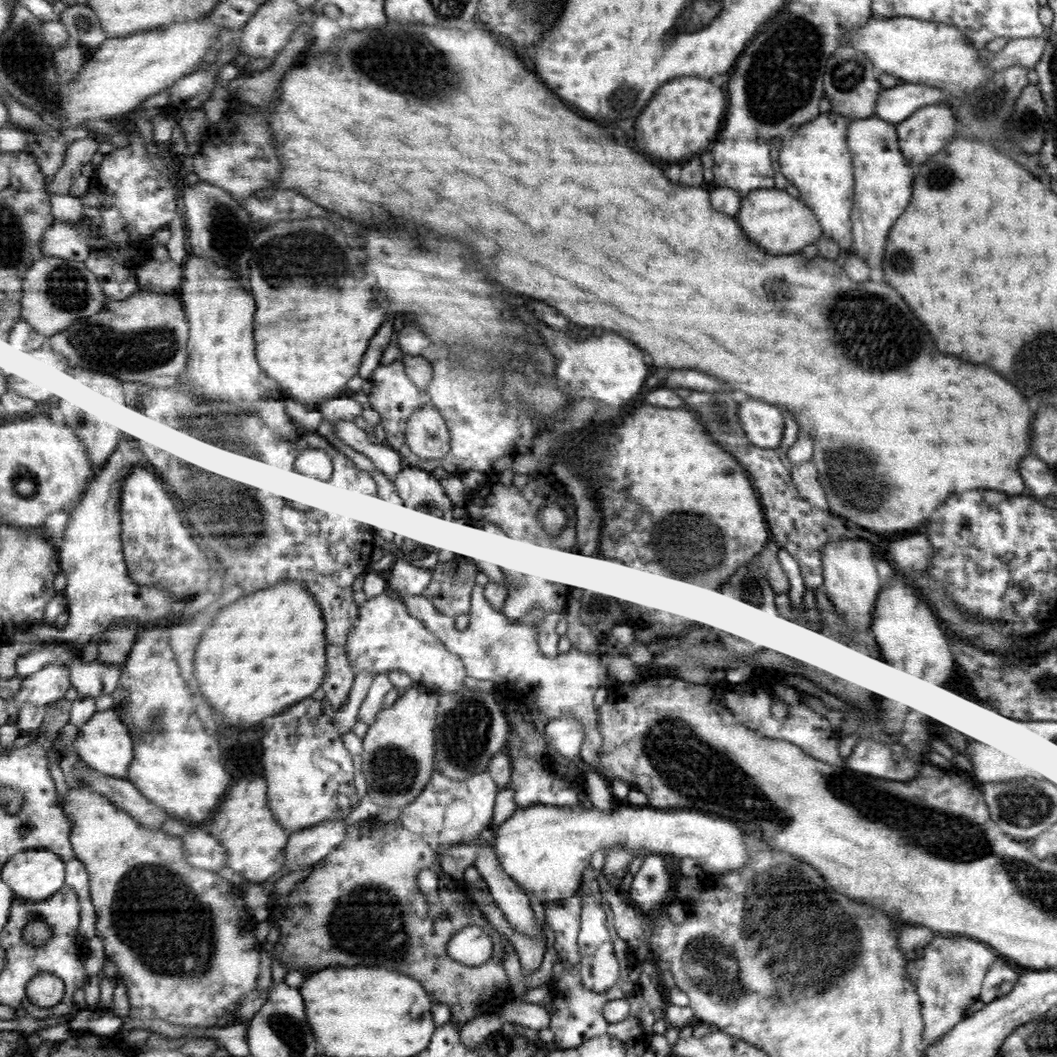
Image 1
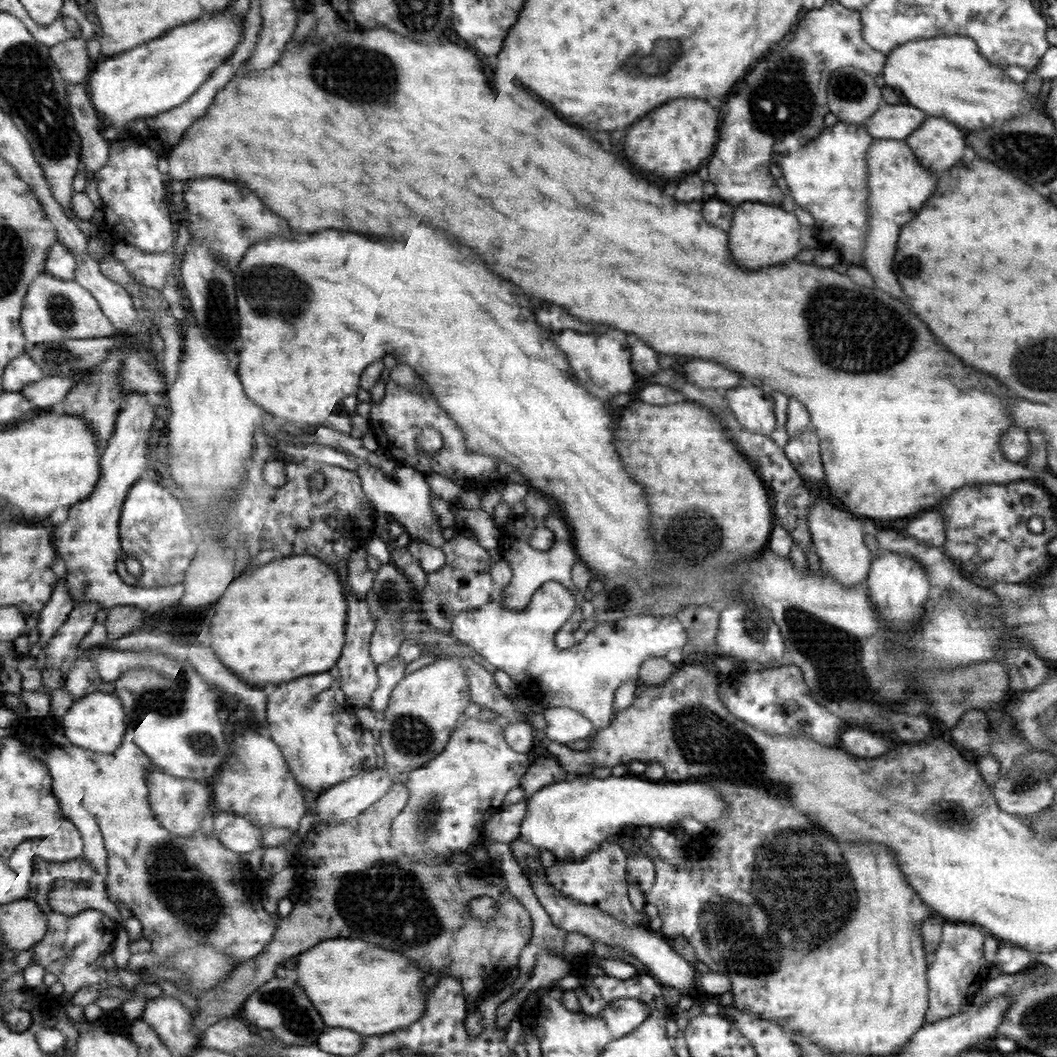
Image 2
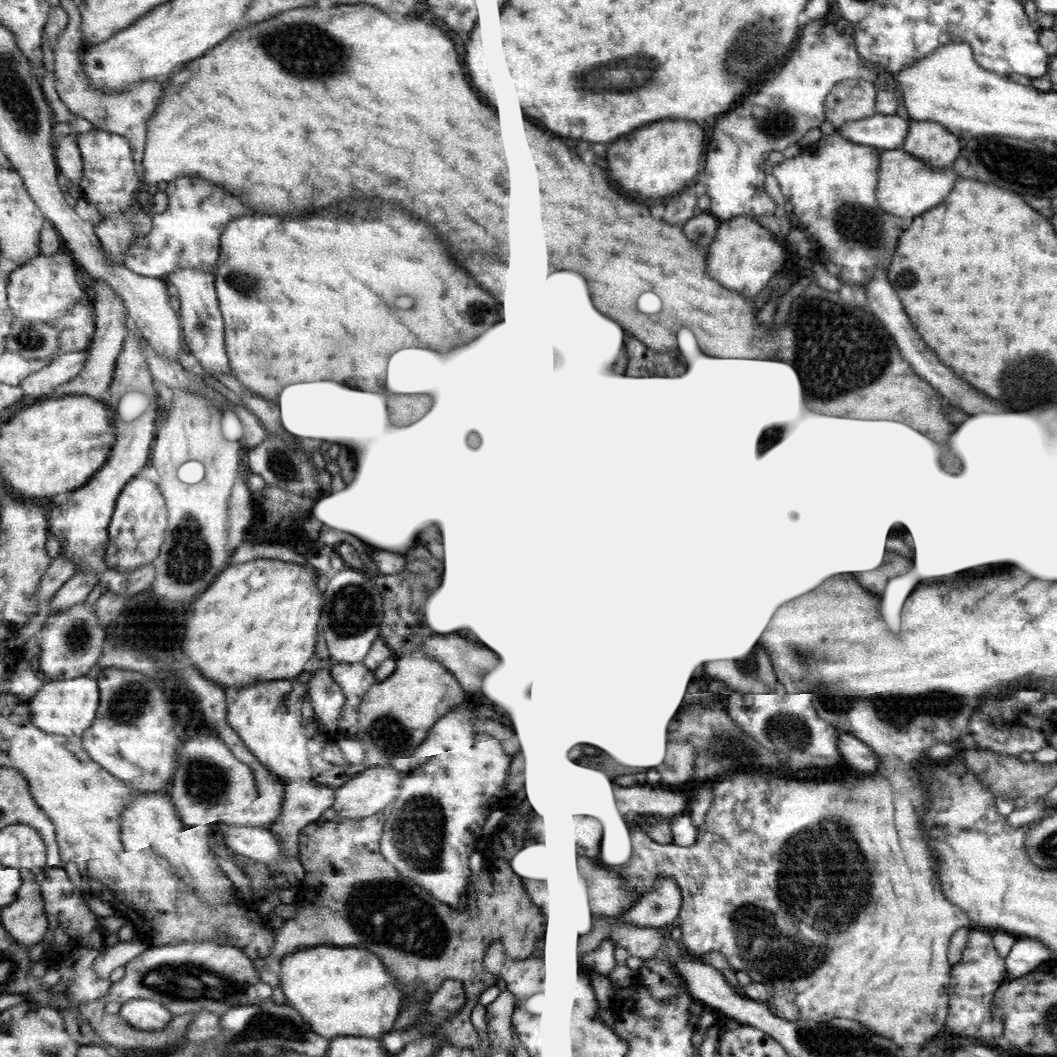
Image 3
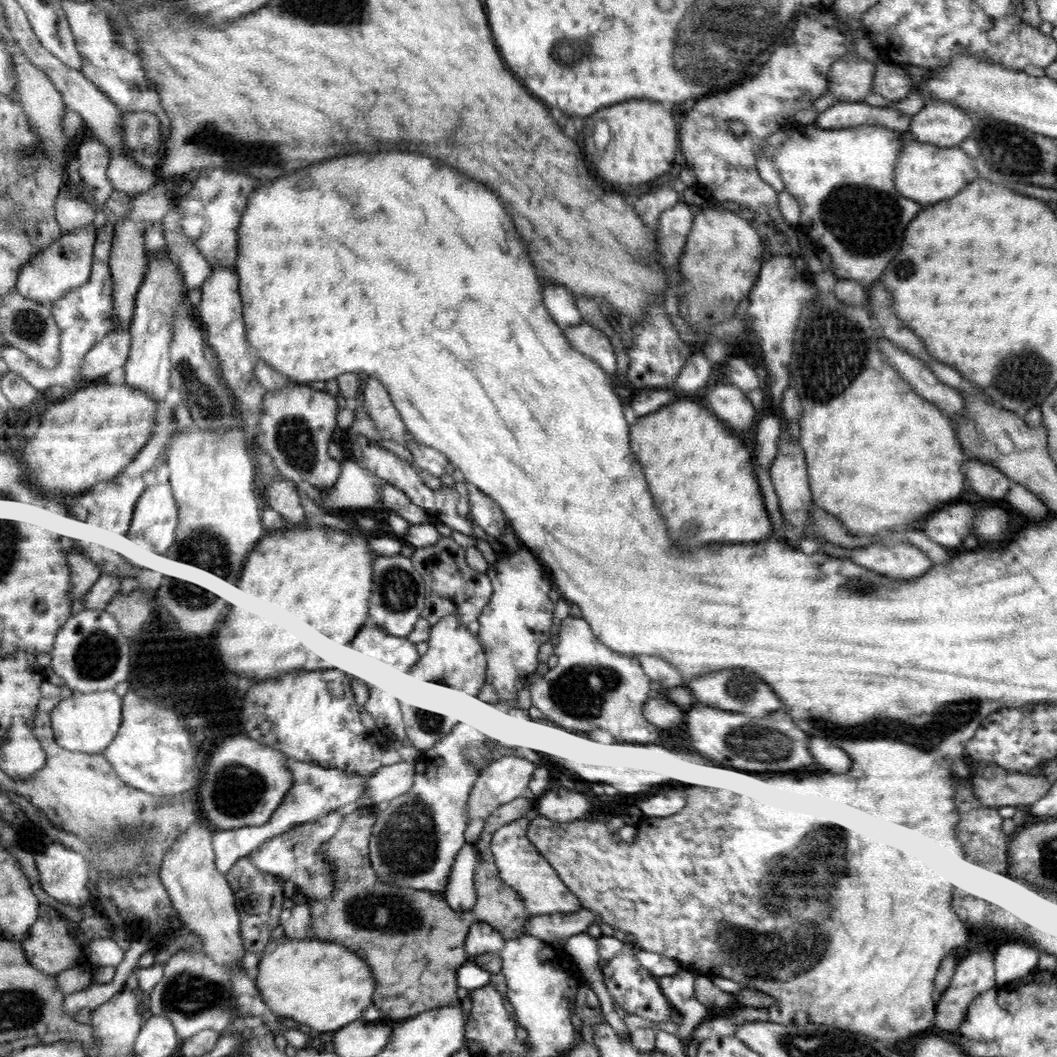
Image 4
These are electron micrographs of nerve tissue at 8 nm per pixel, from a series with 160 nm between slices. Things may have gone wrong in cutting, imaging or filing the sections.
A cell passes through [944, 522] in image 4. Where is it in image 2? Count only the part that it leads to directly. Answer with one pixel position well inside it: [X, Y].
[930, 529]

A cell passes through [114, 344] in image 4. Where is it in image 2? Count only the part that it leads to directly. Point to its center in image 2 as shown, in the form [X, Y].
[52, 391]

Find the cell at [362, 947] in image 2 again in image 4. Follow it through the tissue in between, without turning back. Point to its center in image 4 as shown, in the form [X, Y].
[325, 988]

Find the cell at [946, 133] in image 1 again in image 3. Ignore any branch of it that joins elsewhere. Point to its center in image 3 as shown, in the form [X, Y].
[931, 142]

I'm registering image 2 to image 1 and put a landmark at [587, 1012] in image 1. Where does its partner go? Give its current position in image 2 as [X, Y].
[605, 975]

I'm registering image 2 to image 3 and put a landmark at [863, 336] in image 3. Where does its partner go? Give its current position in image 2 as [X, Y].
[871, 323]

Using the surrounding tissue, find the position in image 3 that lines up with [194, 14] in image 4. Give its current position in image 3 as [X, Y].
[158, 37]

